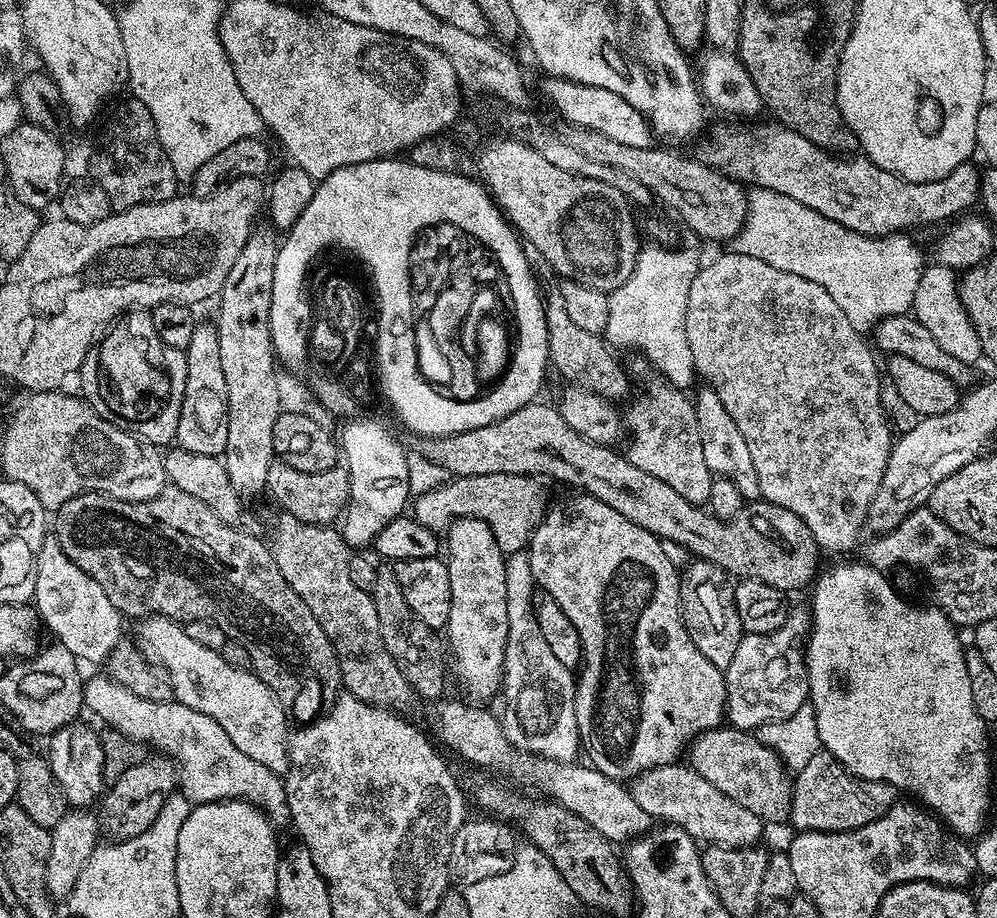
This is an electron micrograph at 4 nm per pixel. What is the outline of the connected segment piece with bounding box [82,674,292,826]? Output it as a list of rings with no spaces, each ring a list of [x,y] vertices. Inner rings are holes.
[[[104,674],[90,677],[82,689],[84,708],[92,711],[101,720],[101,725],[126,734],[126,738],[137,740],[149,749],[167,756],[176,765],[179,795],[185,796],[193,805],[216,804],[219,800],[245,800],[246,803],[259,808],[273,825],[287,825],[291,821],[292,815],[283,779],[266,766],[262,766],[260,762],[254,762],[250,754],[242,754],[242,750],[238,750],[238,746],[230,742],[230,734],[226,734],[226,730],[222,730],[222,726],[218,726],[214,718],[198,710],[190,710],[190,706],[179,704],[175,698],[166,702],[150,702],[150,698],[138,698],[138,694],[134,694],[132,690],[126,690],[117,680]]]

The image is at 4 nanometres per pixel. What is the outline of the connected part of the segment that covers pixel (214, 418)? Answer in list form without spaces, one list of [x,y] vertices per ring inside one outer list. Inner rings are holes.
[[[197,323],[194,338],[184,352],[186,358],[186,390],[182,410],[178,414],[175,443],[190,450],[190,454],[210,454],[223,457],[228,425],[226,378],[222,375],[222,354],[218,354],[218,330],[215,323]]]

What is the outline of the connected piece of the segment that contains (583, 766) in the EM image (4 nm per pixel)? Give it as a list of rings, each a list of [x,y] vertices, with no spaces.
[[[441,698],[431,705],[432,728],[436,731],[435,739],[453,748],[462,759],[480,768],[505,772],[509,781],[517,780],[512,782],[525,784],[520,785],[525,789],[537,788],[540,791],[537,793],[543,794],[549,801],[566,806],[566,810],[578,814],[582,822],[590,822],[590,826],[594,826],[594,830],[598,830],[598,834],[602,834],[609,842],[635,840],[653,827],[653,817],[648,816],[646,810],[638,806],[638,802],[634,802],[631,791],[621,781],[611,780],[584,762],[563,764],[535,756],[532,752],[524,752],[512,745],[503,723],[497,718],[495,720],[484,709],[487,707],[471,706],[463,699],[448,699]]]

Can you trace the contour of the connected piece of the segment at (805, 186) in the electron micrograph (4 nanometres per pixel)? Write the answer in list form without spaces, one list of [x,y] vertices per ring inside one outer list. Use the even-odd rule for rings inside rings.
[[[724,122],[728,124],[716,124],[707,133],[708,141],[704,144],[702,159],[705,164],[717,168],[731,180],[740,181],[744,186],[768,188],[778,194],[789,195],[804,206],[816,210],[825,218],[833,219],[841,223],[851,231],[860,235],[880,237],[892,233],[903,233],[908,228],[916,228],[919,224],[938,224],[951,221],[959,217],[973,203],[977,203],[980,195],[981,173],[975,168],[975,163],[960,164],[950,174],[946,174],[937,180],[930,182],[910,182],[901,176],[895,176],[890,170],[882,170],[872,160],[863,154],[852,154],[847,158],[841,158],[833,154],[827,148],[820,148],[814,142],[802,138],[794,130],[790,130],[785,124],[771,122],[756,128],[753,132],[740,132],[739,123]]]

